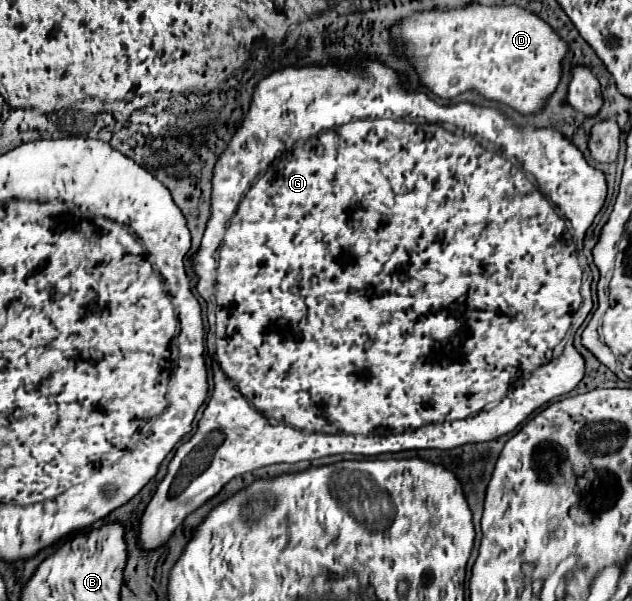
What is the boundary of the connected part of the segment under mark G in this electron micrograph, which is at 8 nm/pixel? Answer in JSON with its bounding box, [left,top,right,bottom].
[141,51,607,549]

